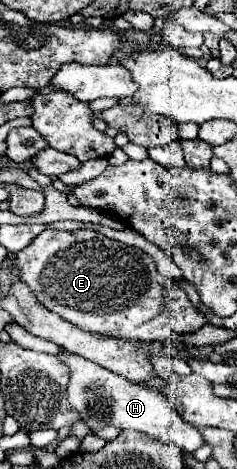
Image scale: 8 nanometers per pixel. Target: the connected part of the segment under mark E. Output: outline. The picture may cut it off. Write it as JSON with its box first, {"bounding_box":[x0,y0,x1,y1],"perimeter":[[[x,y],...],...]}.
{"bounding_box":[17,230,207,342],"perimeter":[[[43,230],[29,246],[17,252],[17,266],[21,270],[19,280],[29,284],[35,298],[45,308],[89,332],[113,334],[117,338],[135,338],[137,342],[167,342],[175,332],[197,332],[207,324],[207,318],[195,308],[179,282],[159,274],[151,256],[139,248],[111,240],[93,230]]]}

